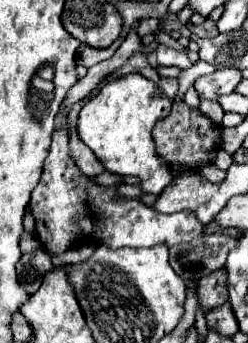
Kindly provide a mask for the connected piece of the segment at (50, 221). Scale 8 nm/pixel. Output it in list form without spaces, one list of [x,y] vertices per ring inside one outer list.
[[[65,117],[65,123],[53,131],[41,181],[31,195],[31,213],[35,217],[37,237],[49,253],[61,255],[79,239],[93,239],[97,245],[121,249],[153,247],[161,243],[173,247],[203,237],[205,225],[201,225],[193,213],[157,213],[157,209],[151,209],[141,199],[121,197],[115,187],[101,187],[91,177],[85,177],[71,157],[69,135],[69,121]]]

